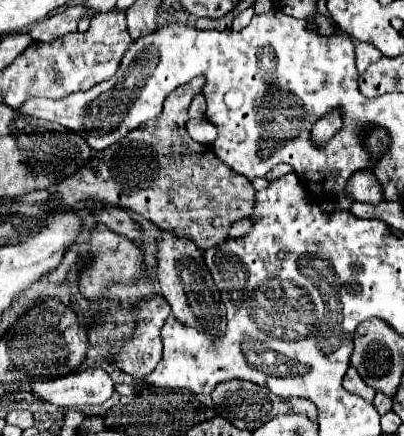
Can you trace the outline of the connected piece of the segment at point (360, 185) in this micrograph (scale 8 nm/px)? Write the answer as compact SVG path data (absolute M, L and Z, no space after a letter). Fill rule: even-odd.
M357 170L345 184L345 194L349 194L357 202L367 202L367 204L381 204L385 202L383 190L379 180L375 178L373 172L369 170Z

